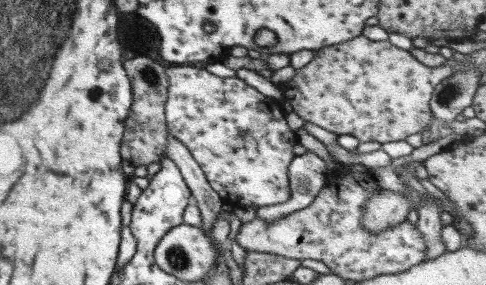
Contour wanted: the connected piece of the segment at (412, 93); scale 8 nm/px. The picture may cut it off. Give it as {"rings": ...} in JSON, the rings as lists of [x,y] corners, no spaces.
{"rings":[[[360,35],[341,44],[320,48],[306,67],[296,70],[292,80],[278,87],[293,111],[314,130],[324,129],[337,136],[351,135],[360,140],[360,143],[376,141],[385,144],[420,134],[430,125],[433,89],[450,75],[456,75],[462,65],[464,64],[448,58],[446,64],[440,67],[426,66],[409,51],[396,47],[391,41],[372,41]]]}

